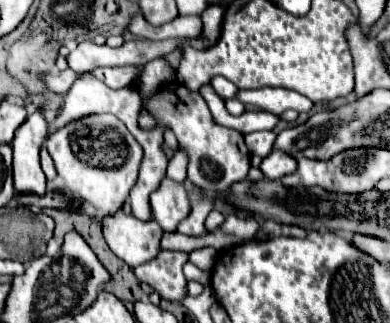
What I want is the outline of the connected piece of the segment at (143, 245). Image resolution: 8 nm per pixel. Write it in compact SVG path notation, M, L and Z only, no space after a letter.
M123 210L105 216L101 230L113 254L133 268L157 256L163 234L157 222L141 222Z

